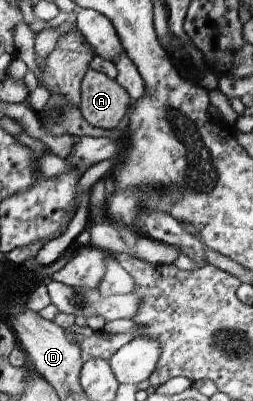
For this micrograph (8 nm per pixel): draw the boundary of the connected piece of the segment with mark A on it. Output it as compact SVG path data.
M87 70L80 84L80 112L85 121L105 131L115 129L133 104L132 97L106 74Z

